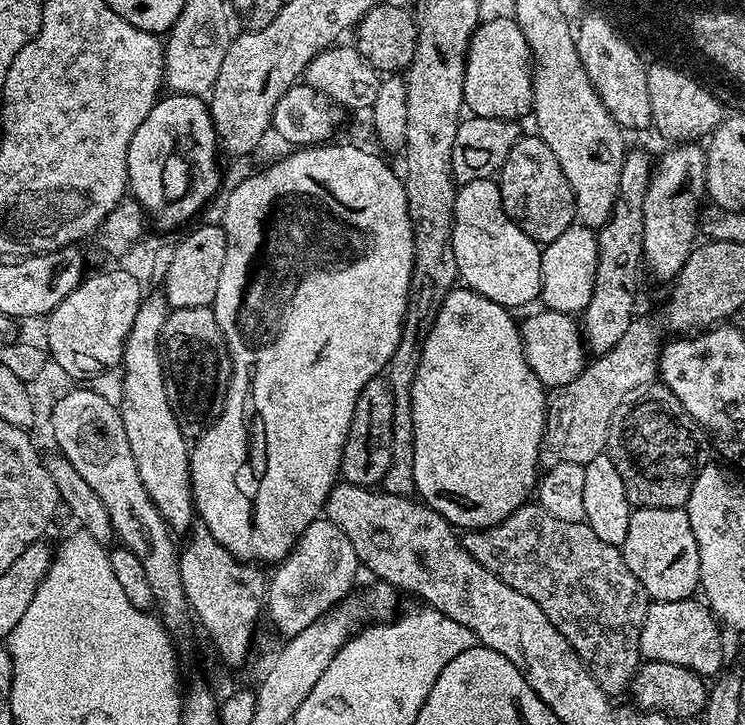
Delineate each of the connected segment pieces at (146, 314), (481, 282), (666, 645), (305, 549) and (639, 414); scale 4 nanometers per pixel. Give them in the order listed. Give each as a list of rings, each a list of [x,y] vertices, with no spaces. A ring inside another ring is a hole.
[[[145,295],[141,299],[138,314],[134,316],[134,326],[124,347],[124,381],[120,384],[121,400],[118,400],[118,407],[122,426],[126,426],[126,438],[130,441],[130,454],[134,454],[138,474],[142,474],[142,486],[146,486],[154,506],[158,506],[158,514],[162,514],[173,533],[188,534],[197,519],[188,465],[190,440],[182,434],[172,403],[168,401],[162,359],[162,333],[169,311],[168,301],[163,295]]]
[[[495,179],[475,180],[457,187],[452,215],[452,245],[459,279],[478,294],[509,310],[540,295],[541,245],[524,233],[506,214]]]
[[[699,599],[678,602],[657,600],[648,605],[640,635],[640,655],[644,660],[674,662],[674,666],[686,666],[686,670],[694,670],[700,676],[715,678],[725,667],[724,640],[720,632],[721,625],[712,615],[711,608]]]
[[[326,518],[306,526],[287,558],[275,565],[276,573],[271,573],[268,581],[266,614],[276,623],[281,637],[297,636],[345,599],[353,591],[356,568],[358,561],[354,546],[350,546],[350,538],[346,538],[338,526]]]
[[[662,382],[650,384],[618,406],[610,422],[606,454],[614,466],[618,466],[618,474],[622,474],[622,486],[626,486],[628,503],[636,508],[684,508],[690,498],[694,478],[709,459],[708,452],[710,444],[704,429]]]

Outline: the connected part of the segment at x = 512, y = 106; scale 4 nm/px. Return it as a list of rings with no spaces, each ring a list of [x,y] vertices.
[[[511,16],[481,19],[468,47],[464,107],[473,116],[519,121],[532,110],[532,51]]]

